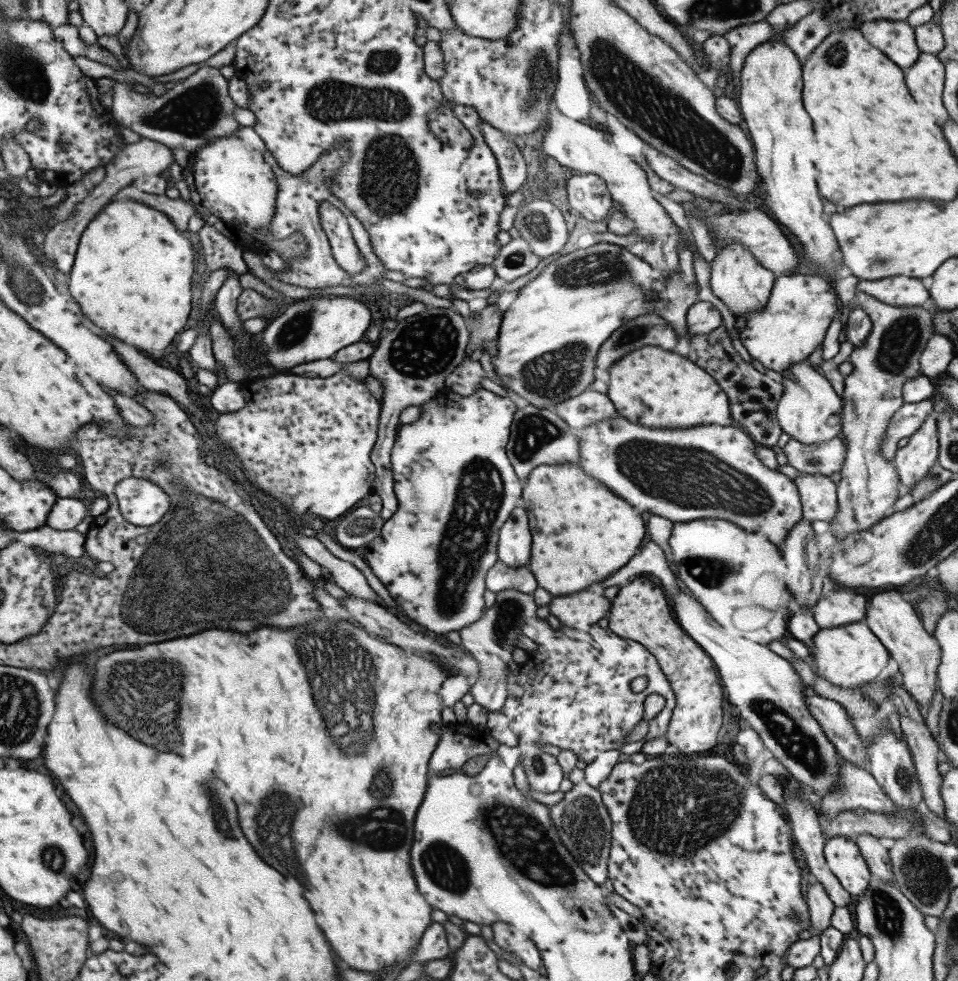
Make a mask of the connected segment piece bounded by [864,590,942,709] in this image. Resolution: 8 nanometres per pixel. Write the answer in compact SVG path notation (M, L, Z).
M891 590L875 594L870 600L870 611L864 622L870 630L886 646L890 657L898 663L902 675L903 688L910 693L920 707L928 707L932 703L937 688L937 670L941 663L940 645L923 625L912 604L906 601L900 591Z

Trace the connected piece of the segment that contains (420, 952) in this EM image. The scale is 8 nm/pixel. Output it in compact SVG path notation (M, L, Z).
M433 921L424 931L421 941L415 948L415 953L411 962L427 962L434 959L442 959L452 954L448 941L446 941L446 931L442 923Z

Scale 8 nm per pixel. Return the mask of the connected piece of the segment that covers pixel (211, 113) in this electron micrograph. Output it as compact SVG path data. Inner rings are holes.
M201 64L187 72L182 80L169 86L166 93L160 97L153 93L138 93L126 81L114 79L111 86L113 103L110 113L118 124L130 128L141 137L161 142L170 148L185 148L191 156L199 148L208 144L210 138L215 139L226 135L236 135L240 125L232 116L232 111L238 106L228 95L227 84L228 79L220 74L219 68Z

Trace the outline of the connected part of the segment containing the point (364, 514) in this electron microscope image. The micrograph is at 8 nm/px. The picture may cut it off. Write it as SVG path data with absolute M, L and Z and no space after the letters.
M361 506L345 513L336 527L336 540L351 550L360 548L374 540L380 533L385 520L369 506Z

